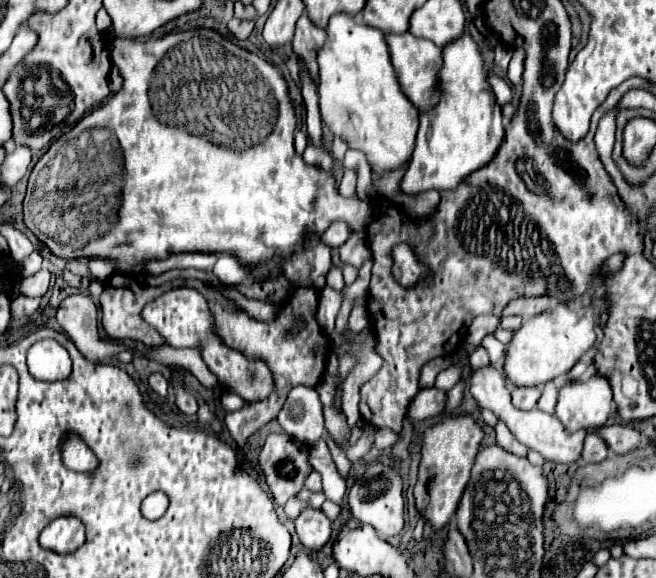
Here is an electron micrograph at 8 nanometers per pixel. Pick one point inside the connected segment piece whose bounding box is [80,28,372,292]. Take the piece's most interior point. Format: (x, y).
(188, 188)

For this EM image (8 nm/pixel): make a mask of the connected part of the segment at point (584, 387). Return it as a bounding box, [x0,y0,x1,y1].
[556,378,612,432]

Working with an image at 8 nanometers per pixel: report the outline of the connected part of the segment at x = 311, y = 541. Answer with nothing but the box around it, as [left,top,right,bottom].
[294,508,332,552]

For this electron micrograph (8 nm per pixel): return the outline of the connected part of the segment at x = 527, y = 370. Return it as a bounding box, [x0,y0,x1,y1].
[504,304,596,386]

